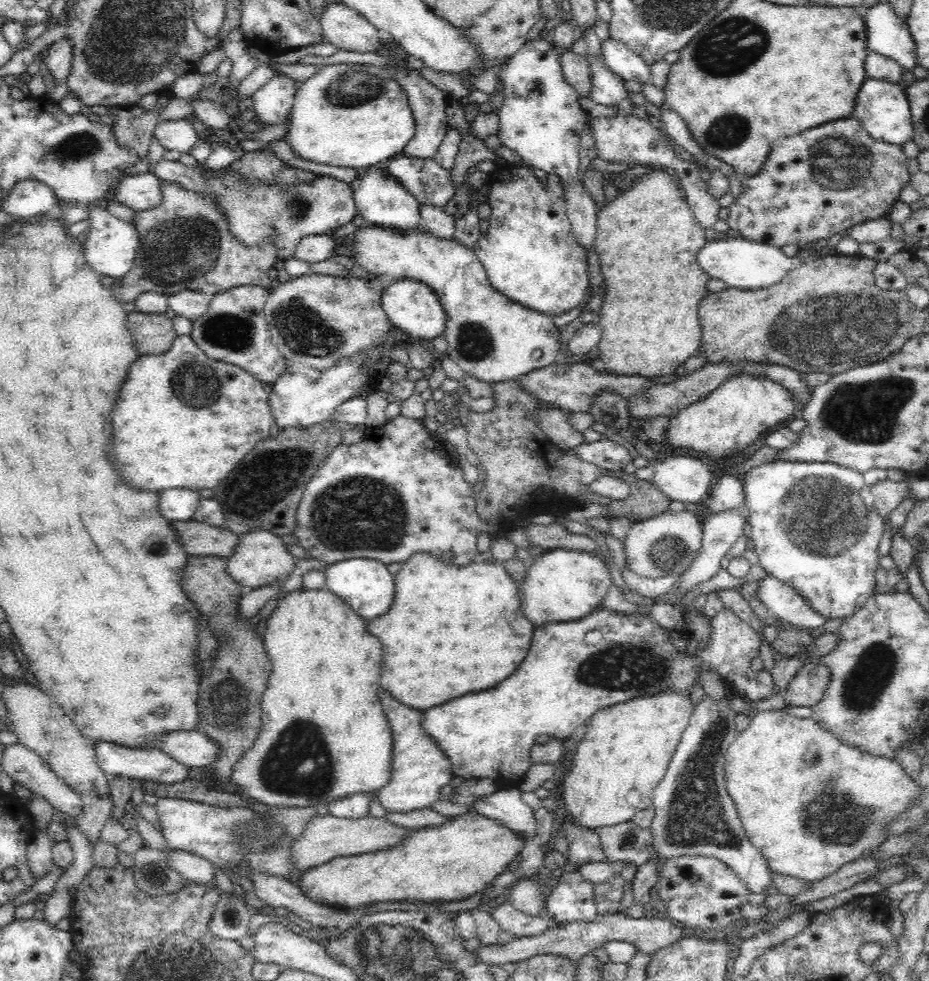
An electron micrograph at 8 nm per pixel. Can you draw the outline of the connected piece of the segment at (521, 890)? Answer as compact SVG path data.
M518 880L509 890L509 898L514 909L526 916L538 917L544 912L543 906L546 900L541 887L532 880Z

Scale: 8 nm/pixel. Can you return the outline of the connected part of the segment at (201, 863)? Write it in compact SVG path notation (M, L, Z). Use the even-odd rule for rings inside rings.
M172 851L171 854L163 852L165 858L167 858L166 861L185 880L189 880L194 884L210 884L210 880L214 880L214 866L210 861L190 853Z

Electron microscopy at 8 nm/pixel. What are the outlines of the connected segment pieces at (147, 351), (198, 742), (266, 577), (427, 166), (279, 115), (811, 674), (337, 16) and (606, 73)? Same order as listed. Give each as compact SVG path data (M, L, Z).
M130 312L127 316L127 328L140 356L163 354L177 337L173 320L165 314Z
M178 730L176 732L168 732L168 734L160 734L152 748L170 755L174 760L187 767L208 767L214 764L220 756L220 747L218 743L214 743L210 737L206 736L200 730Z
M252 532L240 536L232 556L225 558L227 574L246 591L274 584L276 581L286 581L293 574L297 562L286 546L282 538L274 536L272 532Z
M395 157L391 159L391 163L387 166L388 176L393 175L395 179L408 191L416 200L424 206L431 204L436 208L443 208L450 202L450 199L456 194L456 185L450 177L450 170L444 169L433 158Z
M275 74L258 92L252 94L257 114L256 124L270 126L288 119L298 88L296 82L284 75Z
M806 660L784 691L786 704L813 707L822 700L830 682L830 669L816 660Z
M330 3L318 14L325 41L331 42L338 50L370 54L382 48L378 29L367 18L348 8L344 3Z
M586 54L586 62L590 63L592 69L591 98L596 104L604 106L616 106L619 108L617 116L633 116L633 99L627 91L623 80L614 74L605 63L598 60L595 56Z

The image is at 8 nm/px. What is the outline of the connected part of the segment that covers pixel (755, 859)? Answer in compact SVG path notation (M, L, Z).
M704 695L702 701L693 708L688 726L682 733L680 742L668 765L666 776L653 791L653 806L656 811L651 832L654 838L654 856L663 862L678 856L708 856L729 866L739 879L754 894L764 893L771 884L771 870L766 858L749 842L739 820L737 809L725 784L725 754L737 736L736 716L738 712L728 706L729 697L718 702Z

